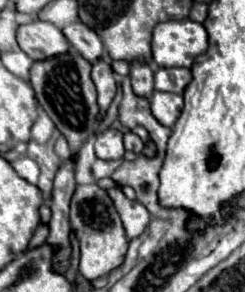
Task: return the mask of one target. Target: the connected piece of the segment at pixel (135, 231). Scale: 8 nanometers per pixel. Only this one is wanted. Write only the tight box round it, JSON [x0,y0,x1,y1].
[108,188,150,240]

